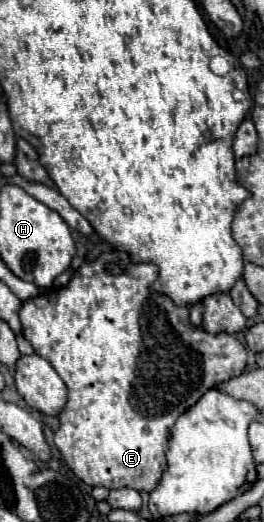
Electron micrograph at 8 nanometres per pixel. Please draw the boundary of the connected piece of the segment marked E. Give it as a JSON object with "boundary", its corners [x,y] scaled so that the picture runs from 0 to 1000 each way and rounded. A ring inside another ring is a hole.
{"boundary":[[[394,483],[379,494],[364,494],[356,502],[318,502],[288,525],[265,533],[265,540],[235,552],[197,552],[197,556],[174,556],[159,563],[144,563],[136,571],[114,571],[98,579],[83,579],[83,590],[76,590],[76,613],[83,613],[83,640],[91,648],[114,655],[114,663],[129,667],[129,674],[159,686],[174,686],[205,709],[220,713],[220,720],[242,728],[250,743],[258,743],[258,766],[250,766],[250,778],[242,785],[220,793],[220,805],[227,805],[227,820],[220,828],[205,831],[205,851],[220,854],[220,862],[235,866],[258,897],[303,916],[318,920],[326,927],[341,931],[402,931],[409,939],[424,935],[462,935],[462,931],[485,931],[485,935],[508,935],[523,943],[576,943],[629,897],[629,854],[636,854],[636,831],[644,831],[644,820],[659,816],[659,808],[712,785],[727,782],[788,747],[818,743],[826,736],[886,724],[886,720],[909,720],[924,713],[924,701],[932,701],[932,667],[871,640],[788,640],[773,636],[765,628],[727,628],[720,617],[712,617],[712,590],[682,590],[667,586],[636,567],[614,567],[614,563],[591,563],[568,556],[568,544],[598,533],[598,513],[583,506],[485,506],[477,498],[477,487],[447,487],[447,483]],[[417,502],[455,502],[462,506],[462,525],[447,529],[424,529],[402,521],[402,506]]]}

